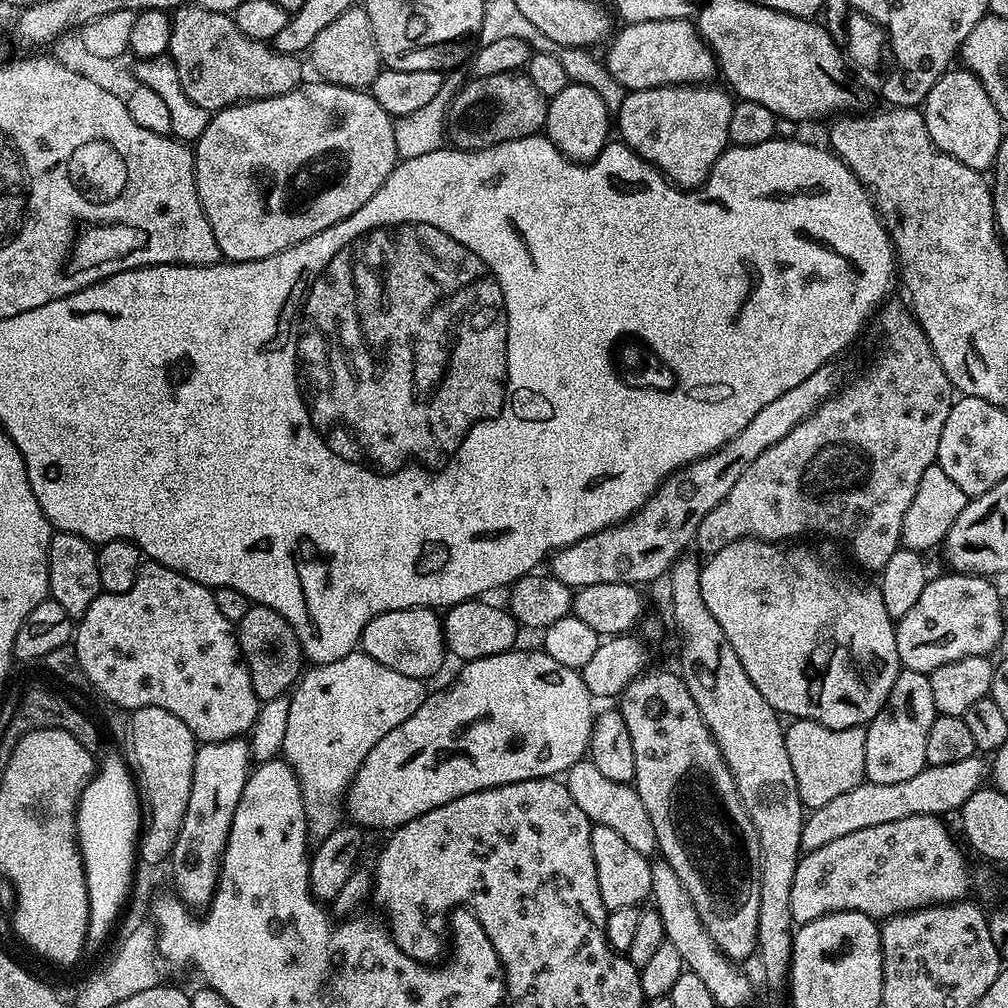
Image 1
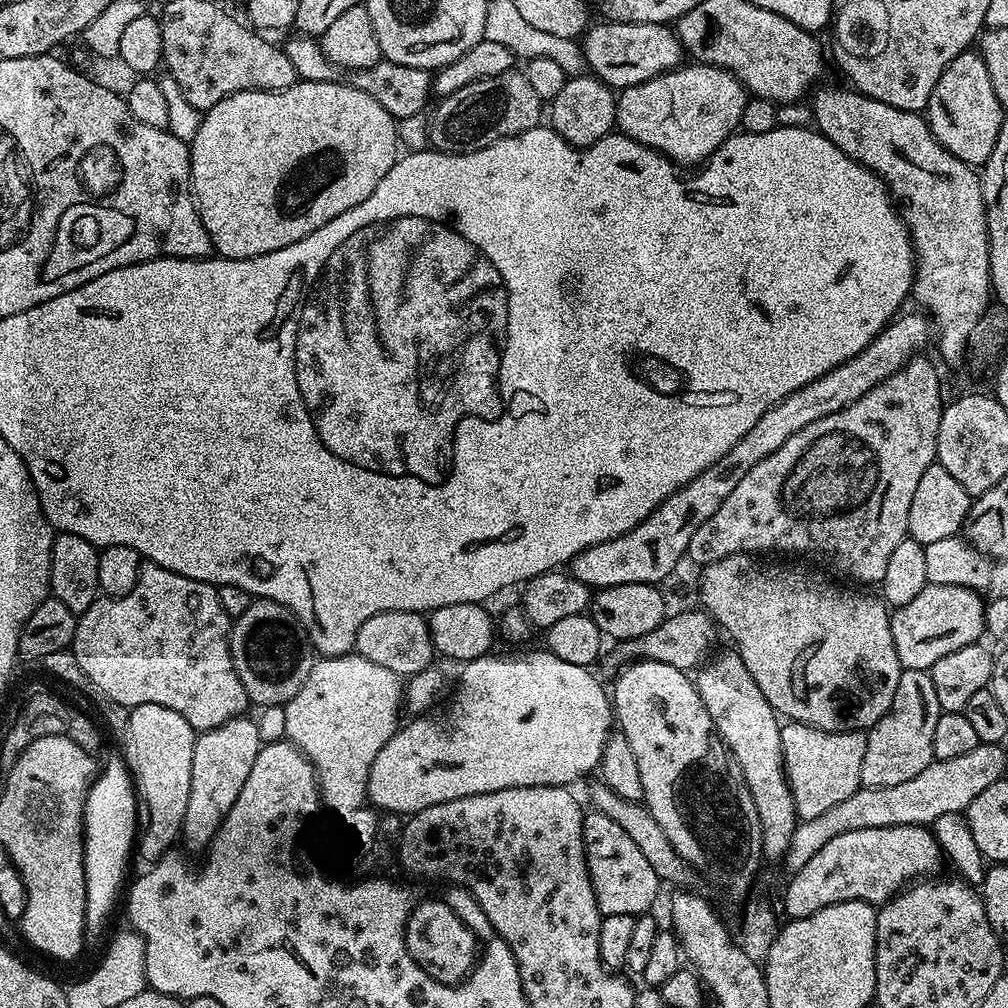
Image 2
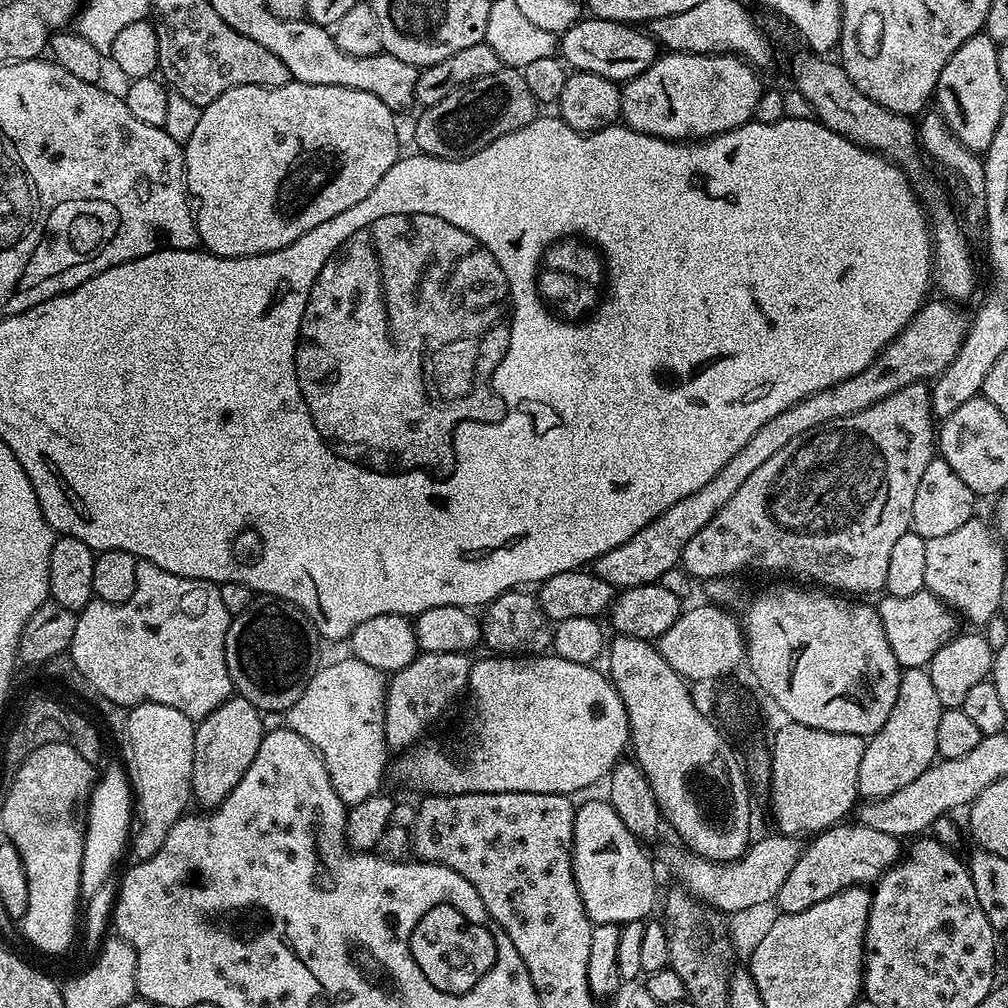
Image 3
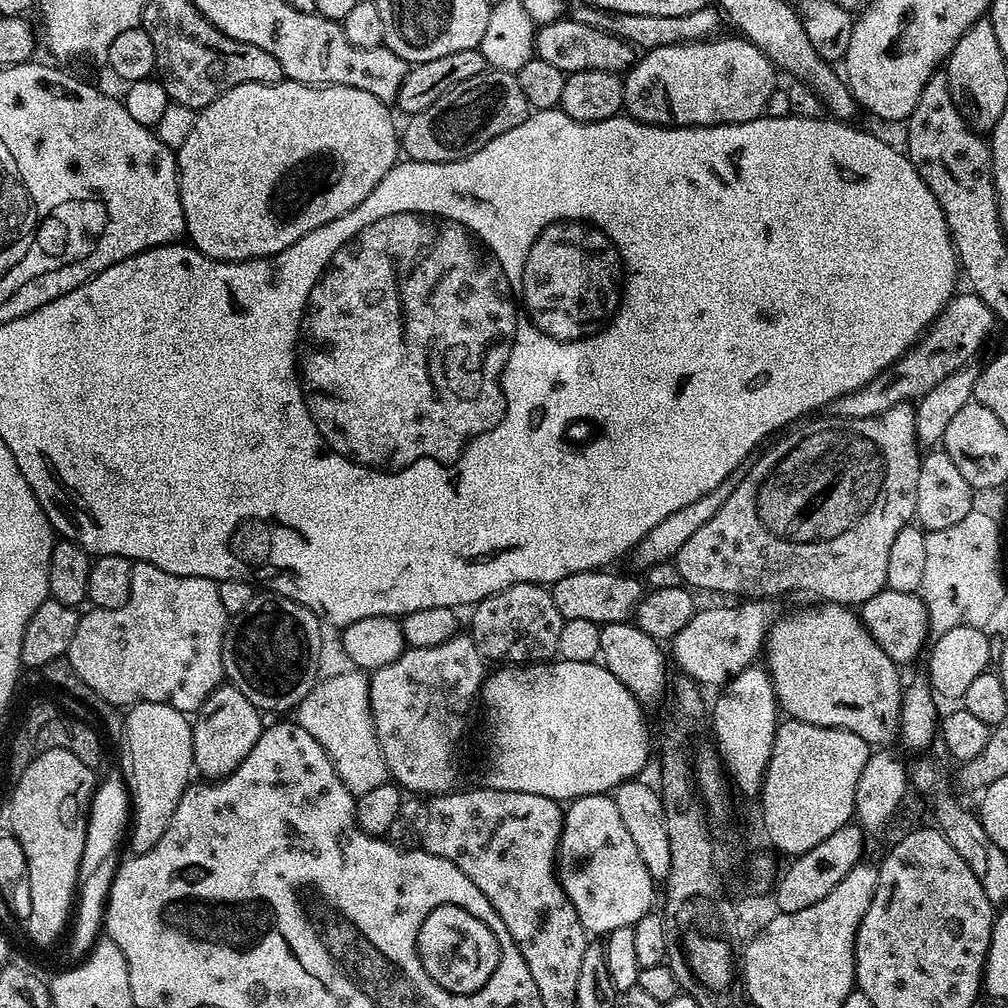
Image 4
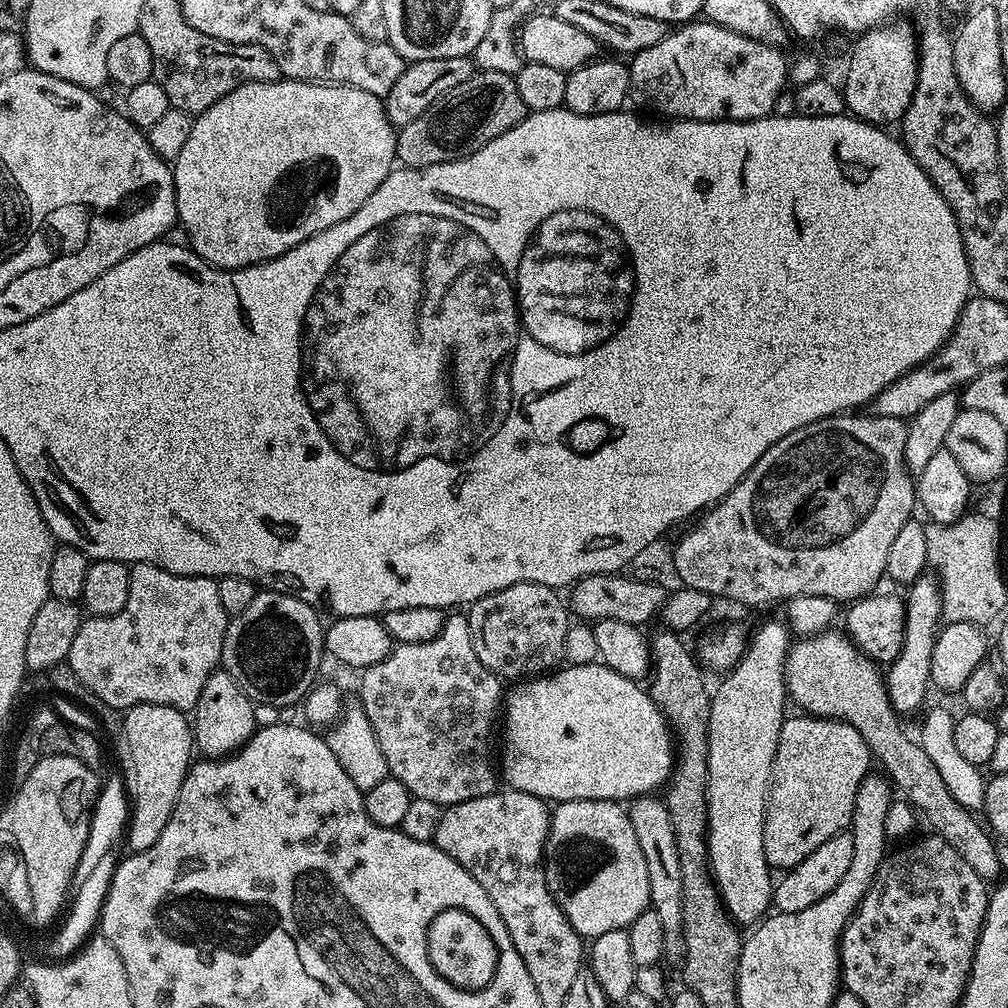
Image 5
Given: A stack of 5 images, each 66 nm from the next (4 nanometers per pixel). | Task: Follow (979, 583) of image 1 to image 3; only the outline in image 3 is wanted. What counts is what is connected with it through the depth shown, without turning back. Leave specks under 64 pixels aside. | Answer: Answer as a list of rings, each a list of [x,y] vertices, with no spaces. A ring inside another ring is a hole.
[[[930,591],[909,596],[885,595],[883,599],[878,604],[882,630],[886,630],[886,642],[890,642],[890,650],[894,650],[894,658],[901,669],[925,667],[936,651],[957,635],[957,613]]]

